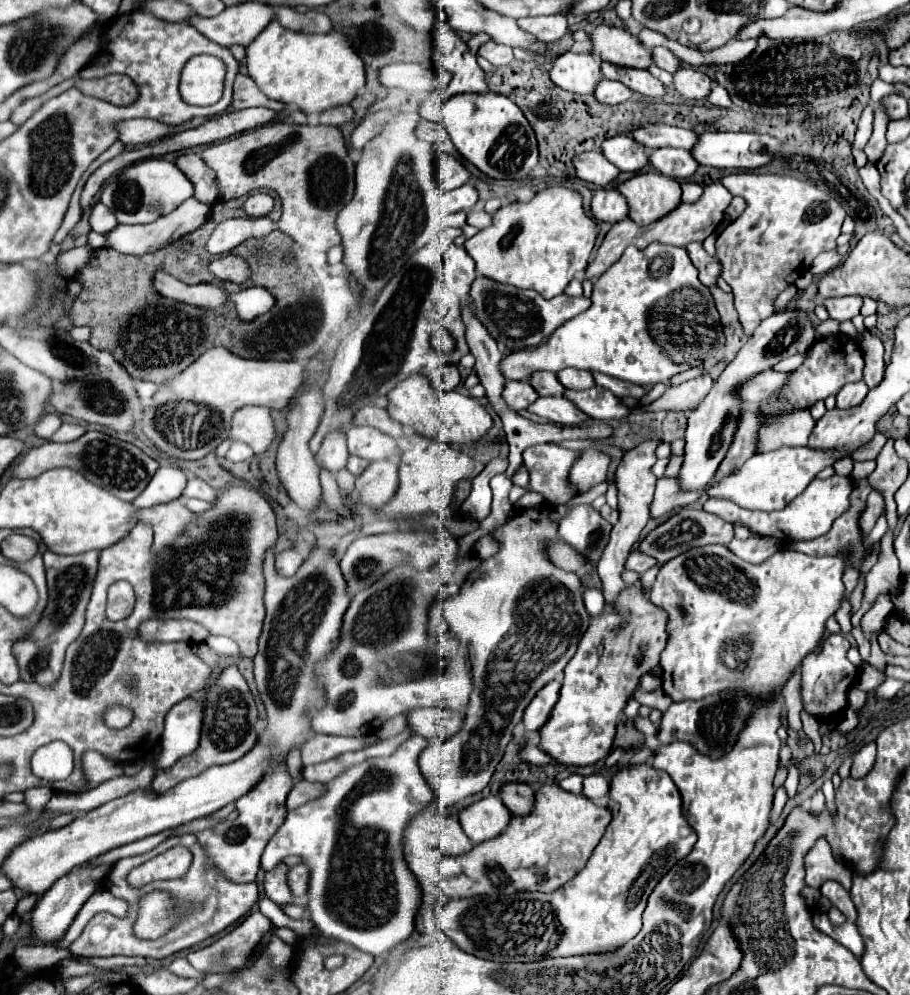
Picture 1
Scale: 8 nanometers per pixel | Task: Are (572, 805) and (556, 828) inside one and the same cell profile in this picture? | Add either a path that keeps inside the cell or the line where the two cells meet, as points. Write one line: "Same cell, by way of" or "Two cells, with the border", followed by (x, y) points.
Same cell, by way of (565, 817)

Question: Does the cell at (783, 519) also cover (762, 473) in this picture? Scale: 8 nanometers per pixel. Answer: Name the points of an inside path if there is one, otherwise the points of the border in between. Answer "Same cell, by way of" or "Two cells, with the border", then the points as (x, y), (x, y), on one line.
Two cells, with the border (707, 497), (728, 499), (743, 509), (773, 512), (786, 508), (817, 477)

